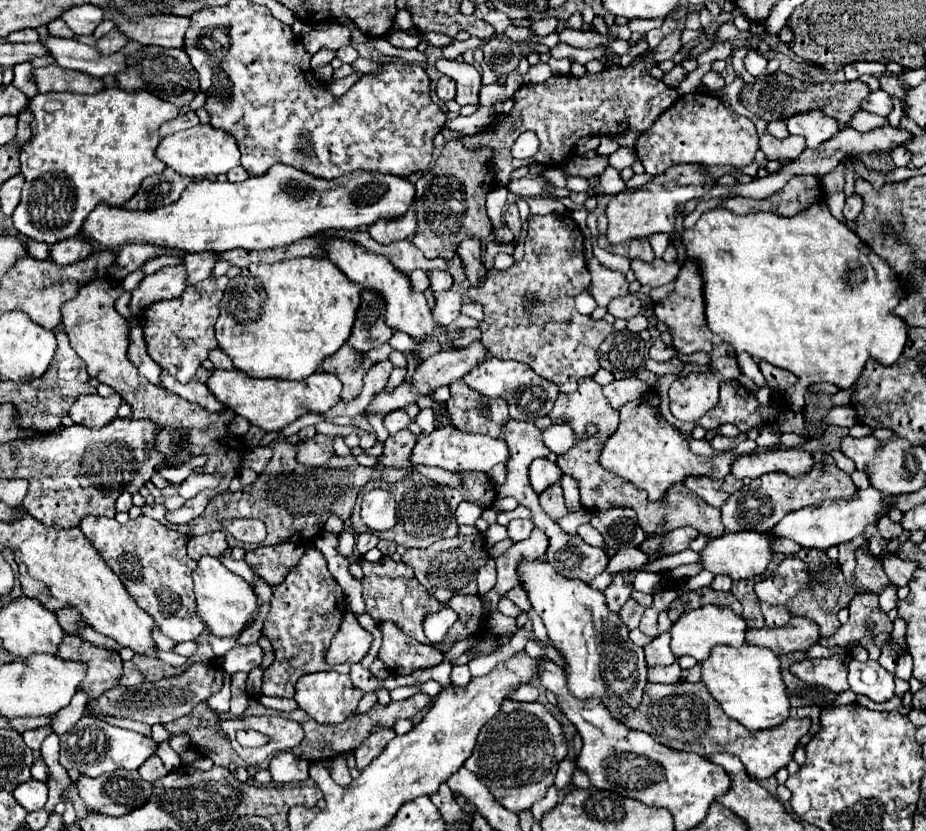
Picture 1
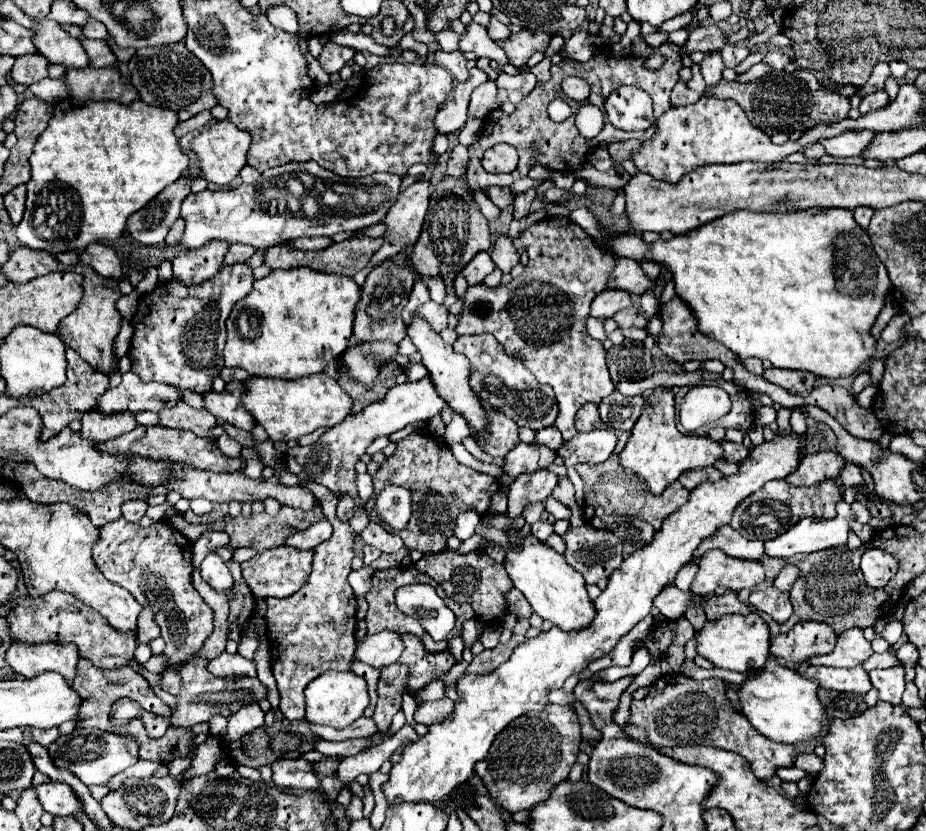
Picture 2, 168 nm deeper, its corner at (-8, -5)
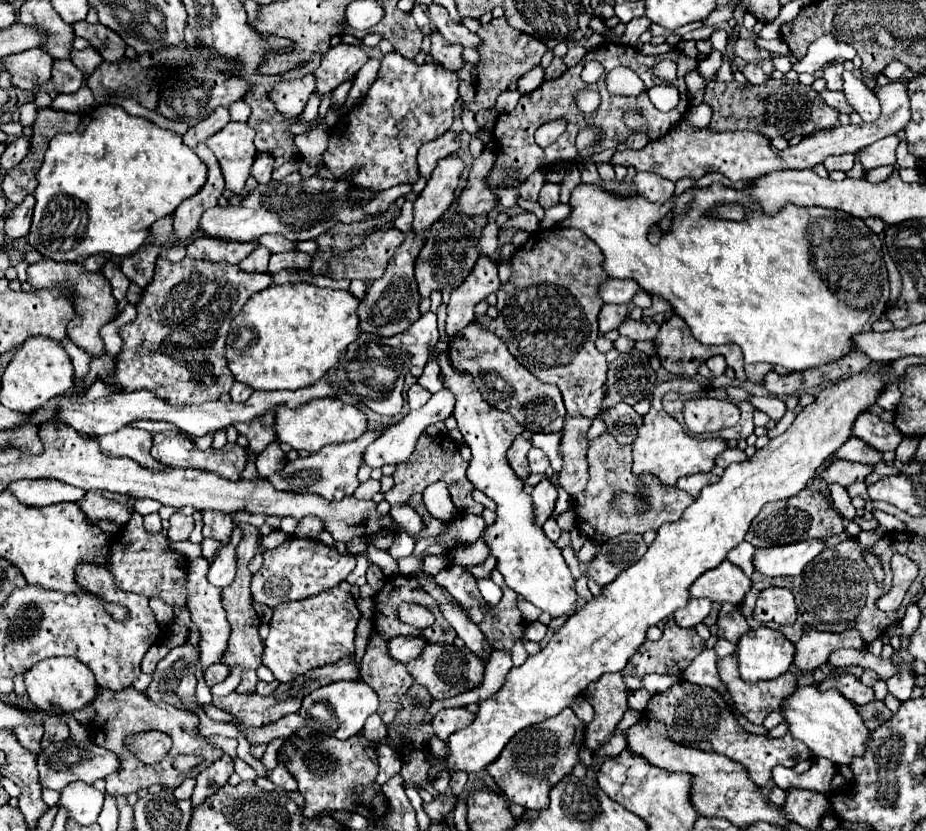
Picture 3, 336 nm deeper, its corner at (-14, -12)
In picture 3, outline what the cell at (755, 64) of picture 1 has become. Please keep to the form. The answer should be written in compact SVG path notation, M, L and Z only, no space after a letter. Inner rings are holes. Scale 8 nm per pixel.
M823 35L809 45L809 51L803 59L799 59L793 69L797 73L815 73L831 63L833 59L853 59L857 53L851 45L841 41L837 35Z

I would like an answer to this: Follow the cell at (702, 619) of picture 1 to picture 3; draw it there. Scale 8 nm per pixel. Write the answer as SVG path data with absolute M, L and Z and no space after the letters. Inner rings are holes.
M759 627L741 637L737 645L739 673L745 681L763 681L783 675L795 657L795 645L769 627Z

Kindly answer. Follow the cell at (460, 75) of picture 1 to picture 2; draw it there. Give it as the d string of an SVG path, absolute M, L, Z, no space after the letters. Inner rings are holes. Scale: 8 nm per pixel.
M439 50L435 54L435 62L437 62L437 66L443 66L445 70L449 70L457 82L465 82L469 78L469 72L465 68L465 56L461 50L457 50L457 52Z

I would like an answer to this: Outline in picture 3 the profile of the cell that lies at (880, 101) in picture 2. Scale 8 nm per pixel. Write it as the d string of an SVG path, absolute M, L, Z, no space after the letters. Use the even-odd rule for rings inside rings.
M851 71L843 73L843 95L865 123L873 123L875 119L879 119L881 105L873 91L865 85L865 81L859 79L859 75Z

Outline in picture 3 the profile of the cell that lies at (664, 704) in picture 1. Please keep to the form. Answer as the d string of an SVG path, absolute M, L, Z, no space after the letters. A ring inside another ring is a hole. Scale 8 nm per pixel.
M689 681L673 683L667 691L655 693L649 699L647 715L657 721L665 721L667 735L675 743L695 747L701 751L715 751L715 753L721 753L721 755L741 763L747 769L749 779L753 783L757 783L759 787L769 783L771 769L775 765L793 767L799 757L807 755L807 747L803 743L799 743L797 739L791 739L789 733L779 739L769 739L765 735L747 733L737 723L733 713L725 707L725 701L719 697L719 693L705 685L695 685Z

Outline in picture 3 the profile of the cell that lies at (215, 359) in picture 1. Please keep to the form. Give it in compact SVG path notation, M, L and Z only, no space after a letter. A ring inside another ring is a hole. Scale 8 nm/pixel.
M237 381L233 383L233 389L229 391L231 399L233 399L233 401L237 401L237 403L245 401L251 393L253 393L253 391L251 391L251 387L247 387L247 385L243 385L243 383L237 383Z

